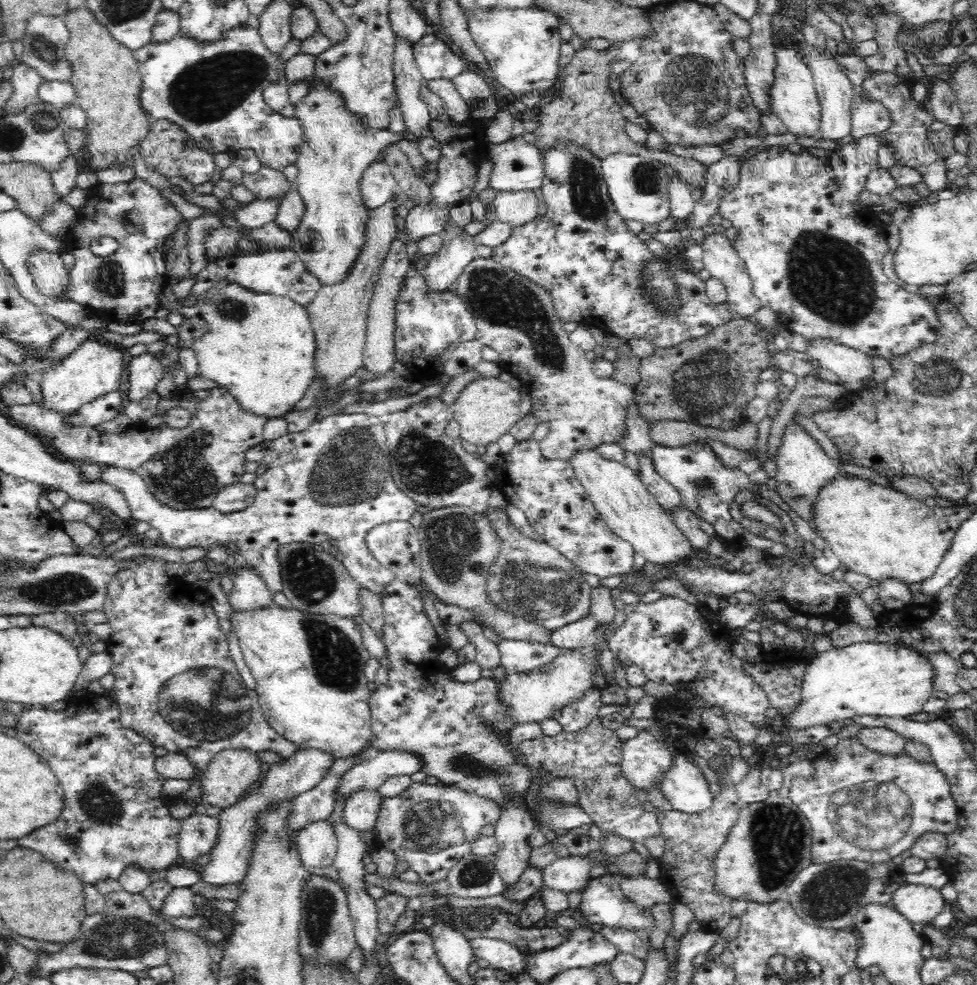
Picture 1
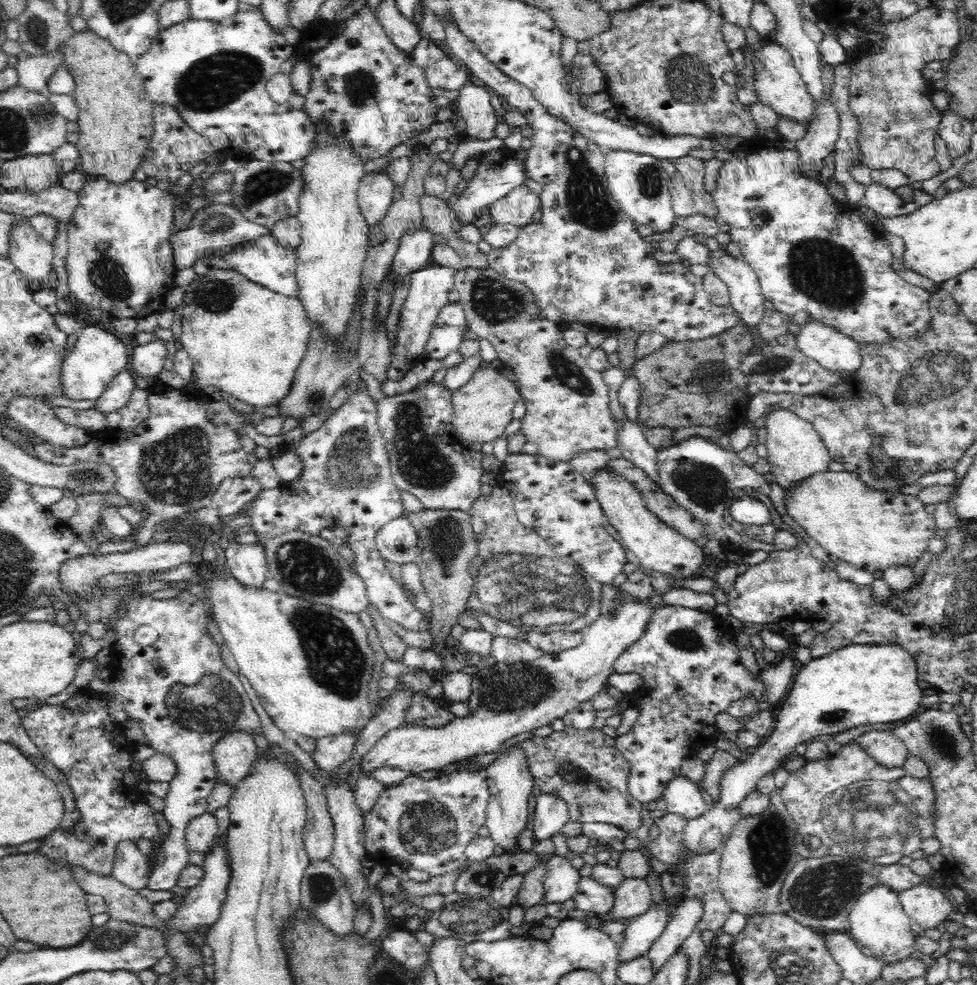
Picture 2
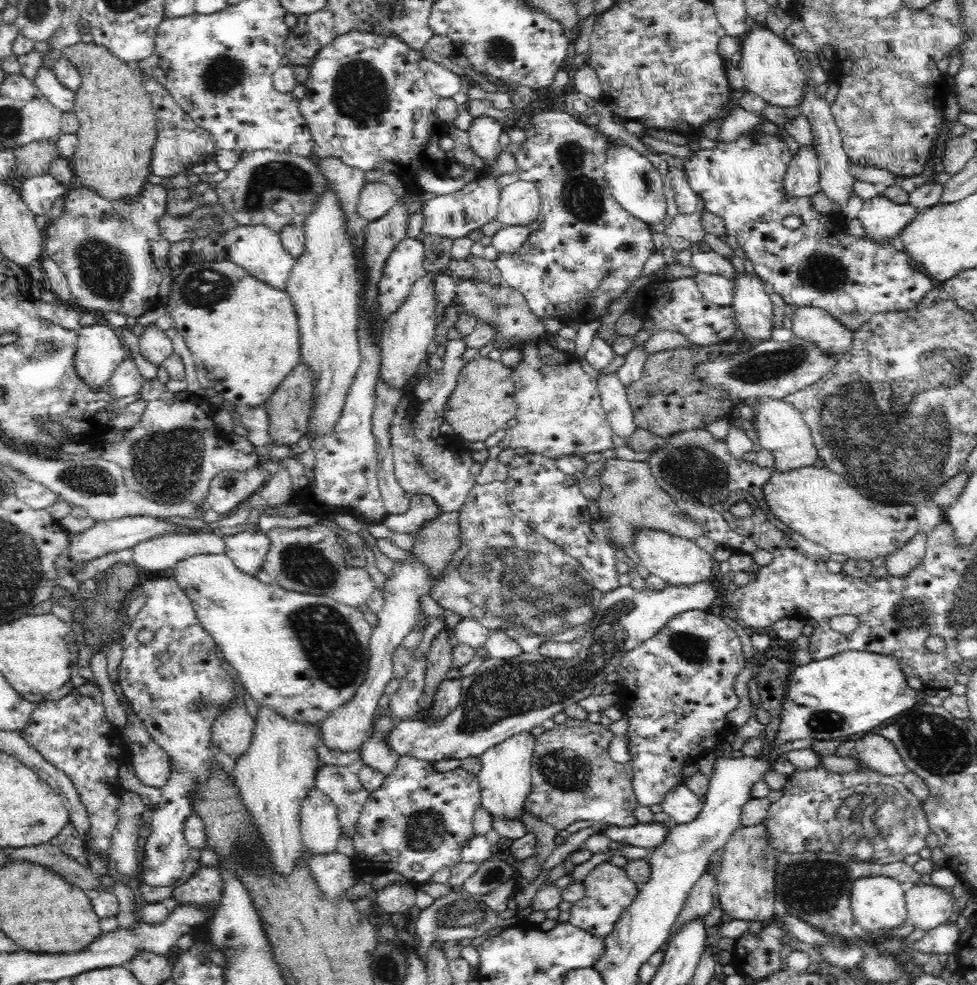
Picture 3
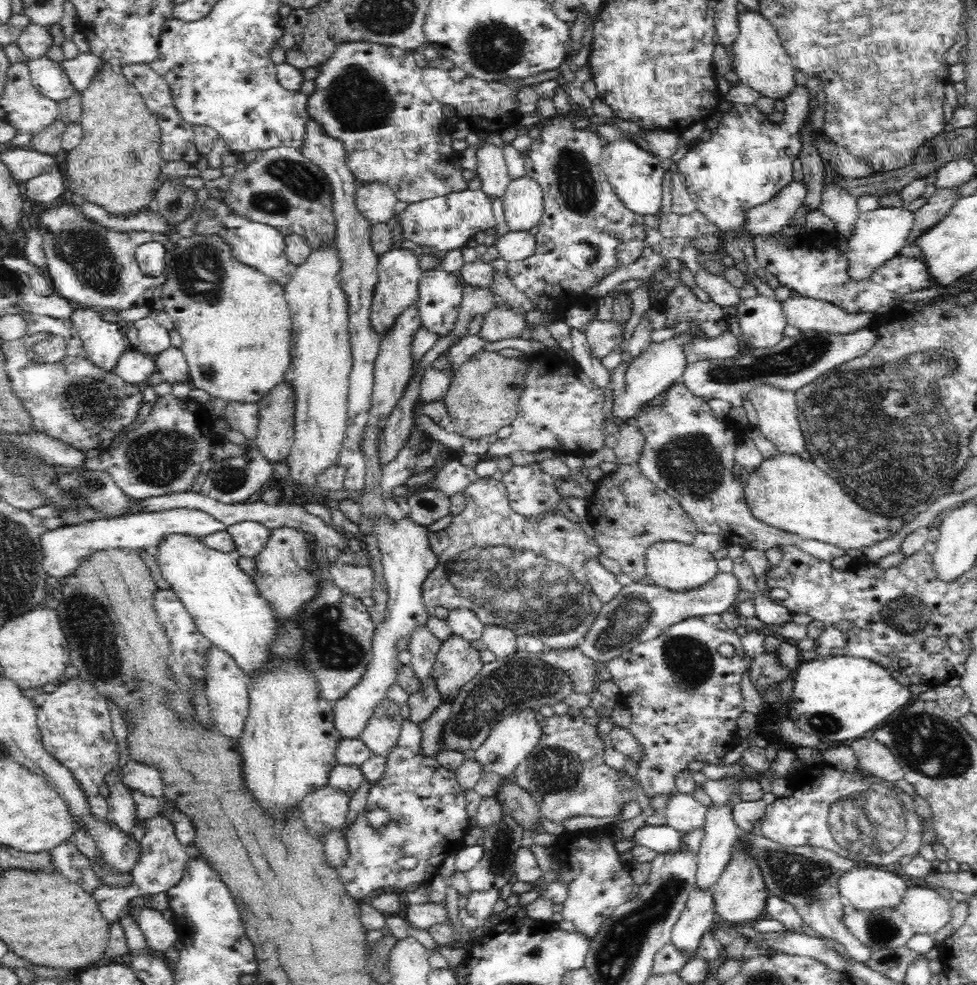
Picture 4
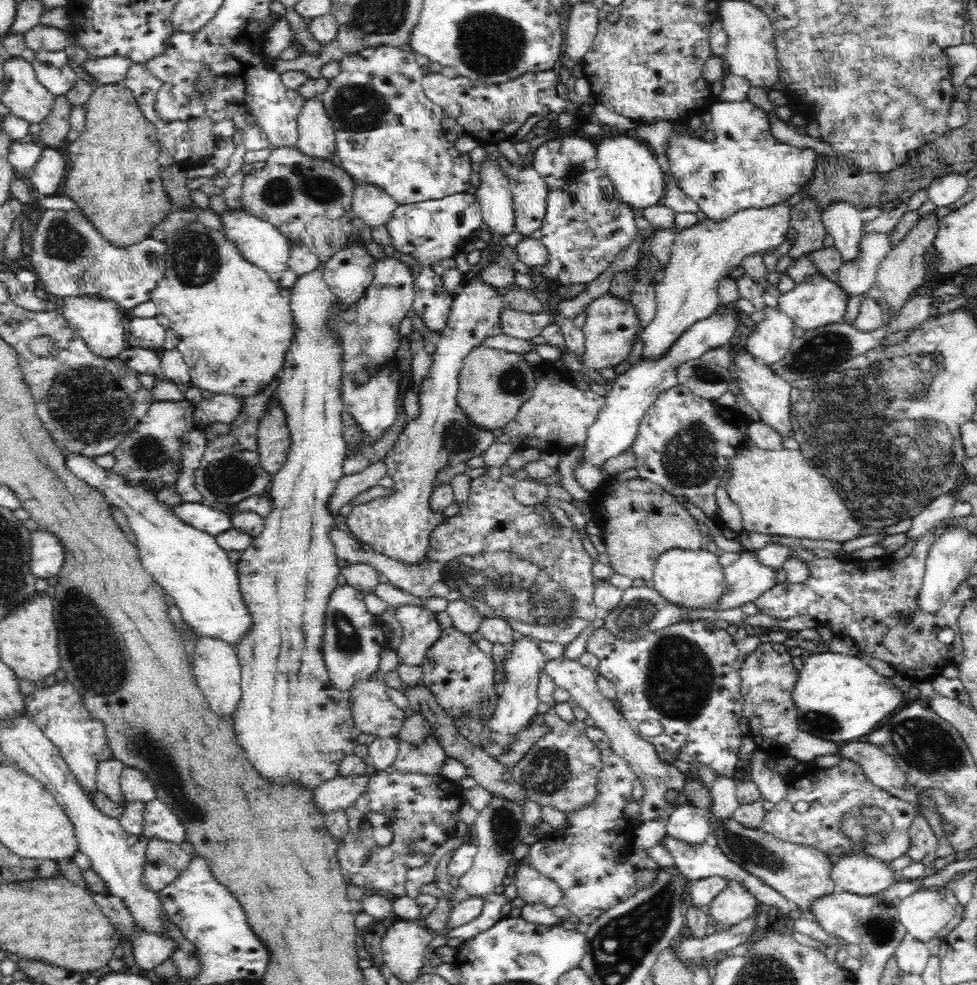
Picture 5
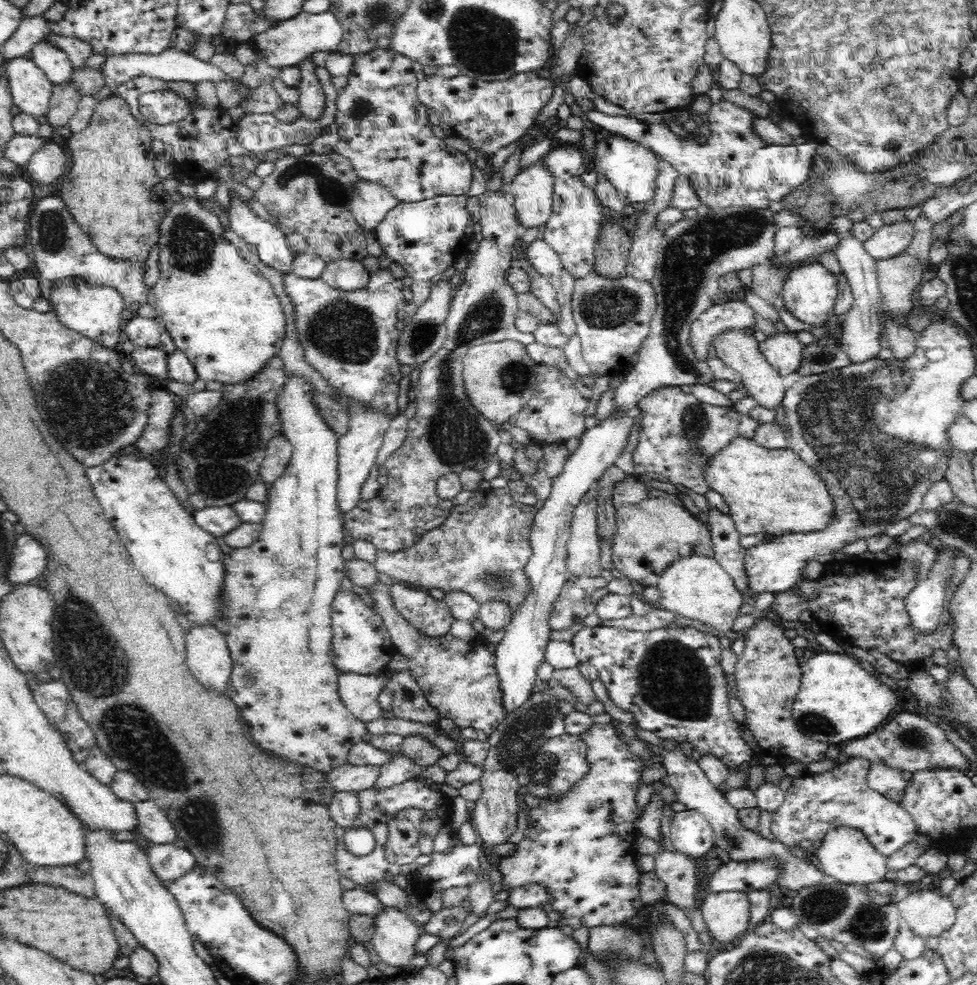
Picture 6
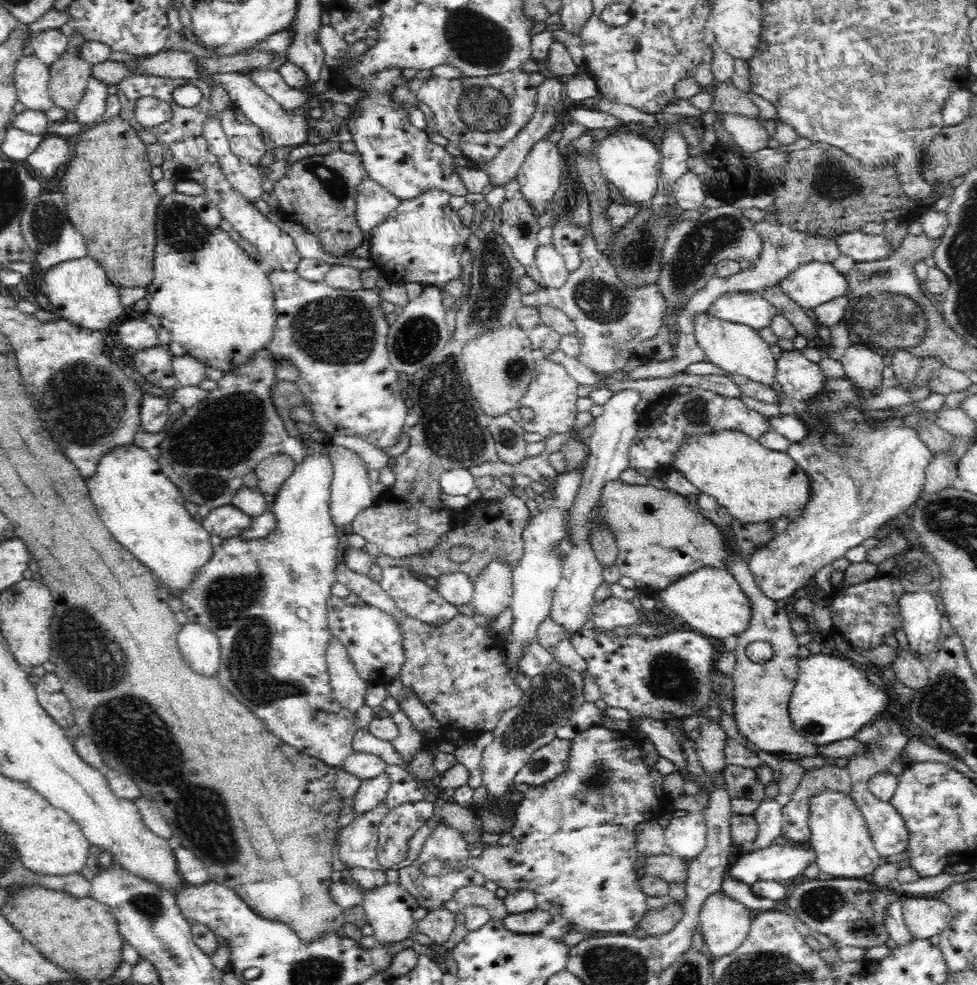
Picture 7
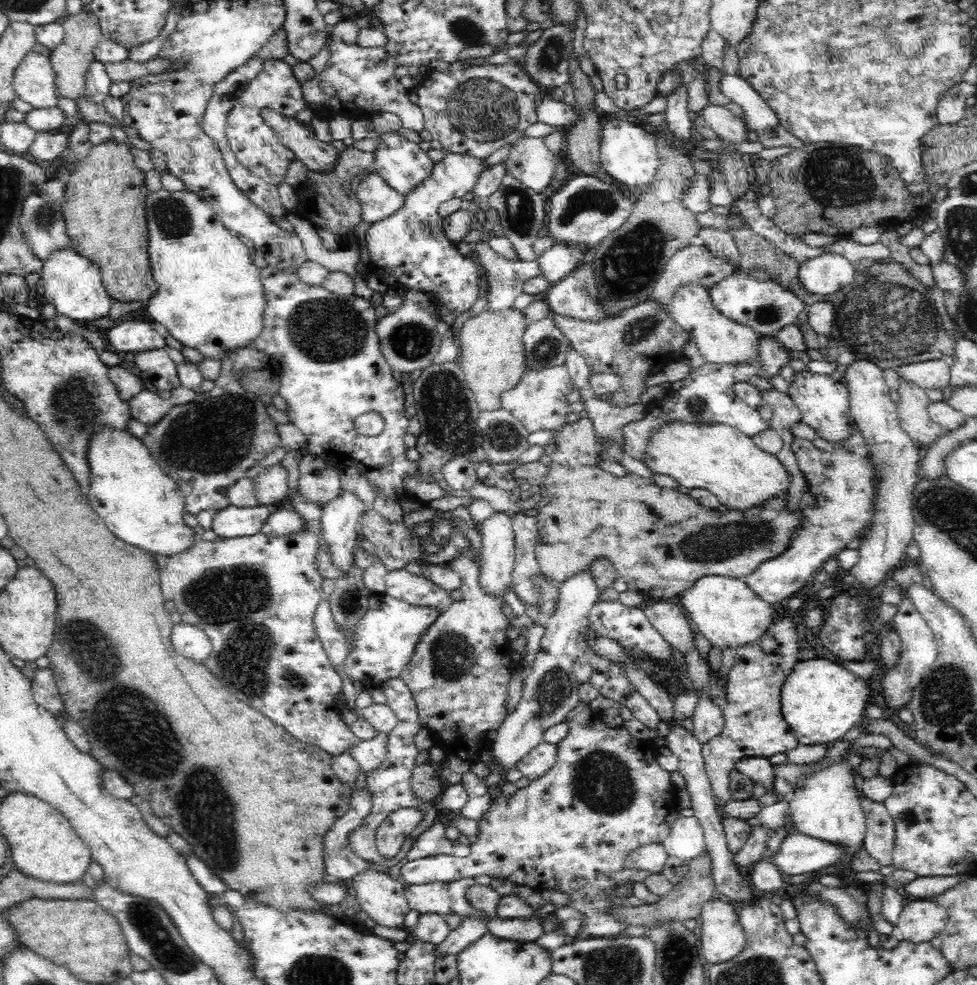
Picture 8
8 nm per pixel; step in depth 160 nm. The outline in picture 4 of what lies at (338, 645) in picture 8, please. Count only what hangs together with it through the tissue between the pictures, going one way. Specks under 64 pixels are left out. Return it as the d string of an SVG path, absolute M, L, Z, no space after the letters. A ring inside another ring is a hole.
M386 698L376 706L372 718L358 737L371 755L387 758L396 746L404 721L399 704Z

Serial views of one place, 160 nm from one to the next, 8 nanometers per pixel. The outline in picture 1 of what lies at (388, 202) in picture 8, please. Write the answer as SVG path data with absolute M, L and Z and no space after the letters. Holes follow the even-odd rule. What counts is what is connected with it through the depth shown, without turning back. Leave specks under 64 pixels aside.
M376 159L361 176L359 189L364 204L374 210L394 196L398 184L391 168L384 161Z

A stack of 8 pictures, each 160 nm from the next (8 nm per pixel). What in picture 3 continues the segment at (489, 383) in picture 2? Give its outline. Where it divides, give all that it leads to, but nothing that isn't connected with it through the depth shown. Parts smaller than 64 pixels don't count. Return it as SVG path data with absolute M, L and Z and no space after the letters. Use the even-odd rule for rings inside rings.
M482 356L465 363L460 371L457 385L446 404L445 419L455 434L468 443L468 447L481 446L498 430L505 429L508 420L515 418L518 403L515 401L512 373L513 367Z

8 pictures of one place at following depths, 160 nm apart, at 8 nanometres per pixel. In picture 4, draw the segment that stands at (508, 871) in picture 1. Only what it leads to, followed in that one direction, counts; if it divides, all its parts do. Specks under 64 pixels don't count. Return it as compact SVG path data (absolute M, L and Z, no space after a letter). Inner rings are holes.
M521 708L520 712L510 712L510 716L504 716L504 720L500 720L490 730L488 738L481 746L471 753L472 758L483 766L481 777L473 787L474 792L483 798L496 798L496 794L500 792L500 786L506 780L515 778L516 766L532 753L542 734L540 723L534 717L535 713L533 710L521 710Z

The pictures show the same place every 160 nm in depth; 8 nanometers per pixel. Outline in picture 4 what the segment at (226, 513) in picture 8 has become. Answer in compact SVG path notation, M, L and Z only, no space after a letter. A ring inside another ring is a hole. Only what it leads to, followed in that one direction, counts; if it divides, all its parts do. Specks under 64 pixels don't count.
M171 509L163 512L137 513L120 517L100 518L100 520L84 521L81 524L65 525L56 530L47 530L42 536L44 558L42 567L48 576L64 578L70 576L78 566L80 560L90 558L92 553L120 549L146 550L156 547L169 535L186 535L204 537L214 532L225 531L227 526L218 522L214 517L200 511L190 509Z

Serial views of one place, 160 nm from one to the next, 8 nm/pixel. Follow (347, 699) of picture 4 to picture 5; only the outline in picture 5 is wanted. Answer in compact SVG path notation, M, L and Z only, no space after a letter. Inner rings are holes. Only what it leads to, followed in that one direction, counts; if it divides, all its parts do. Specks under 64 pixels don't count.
M474 270L456 291L448 322L435 341L436 350L431 354L429 372L419 385L419 414L414 420L408 421L394 446L385 455L387 476L392 477L395 483L393 494L354 506L352 513L341 520L342 525L364 546L369 545L388 559L420 564L427 558L431 533L446 520L444 512L430 511L430 496L437 484L437 474L450 464L482 456L495 442L492 430L474 426L461 412L457 392L463 358L485 338L503 333L499 318L501 310L508 306L503 294L497 290L484 284Z

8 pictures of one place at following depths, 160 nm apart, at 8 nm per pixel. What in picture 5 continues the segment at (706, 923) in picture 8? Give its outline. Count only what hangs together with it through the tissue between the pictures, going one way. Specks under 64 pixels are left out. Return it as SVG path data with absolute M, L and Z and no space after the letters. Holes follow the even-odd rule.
M729 880L726 888L706 908L709 918L721 929L752 916L759 906L756 897L740 881Z

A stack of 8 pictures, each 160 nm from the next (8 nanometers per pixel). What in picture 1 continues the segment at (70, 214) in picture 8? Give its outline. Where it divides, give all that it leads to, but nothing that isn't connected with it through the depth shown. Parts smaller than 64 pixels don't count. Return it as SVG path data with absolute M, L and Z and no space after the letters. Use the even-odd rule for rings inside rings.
M84 6L67 11L64 16L70 32L65 52L73 69L75 104L86 113L84 145L89 150L91 167L97 172L128 160L130 148L146 138L152 122L139 103L142 77L133 52L118 43Z

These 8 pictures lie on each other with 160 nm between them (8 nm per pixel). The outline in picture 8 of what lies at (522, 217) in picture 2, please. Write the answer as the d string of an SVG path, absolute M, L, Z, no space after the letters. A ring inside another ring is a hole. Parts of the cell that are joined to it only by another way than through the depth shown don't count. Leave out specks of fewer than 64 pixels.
M520 138L504 161L507 172L524 186L543 194L555 174L555 155L540 138Z

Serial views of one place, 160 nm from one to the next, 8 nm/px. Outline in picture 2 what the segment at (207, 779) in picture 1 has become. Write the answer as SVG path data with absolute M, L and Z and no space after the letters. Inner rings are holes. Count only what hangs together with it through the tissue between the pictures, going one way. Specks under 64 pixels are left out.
M244 731L226 733L213 749L216 765L216 780L222 780L234 789L238 782L250 774L256 756L257 745L252 734Z

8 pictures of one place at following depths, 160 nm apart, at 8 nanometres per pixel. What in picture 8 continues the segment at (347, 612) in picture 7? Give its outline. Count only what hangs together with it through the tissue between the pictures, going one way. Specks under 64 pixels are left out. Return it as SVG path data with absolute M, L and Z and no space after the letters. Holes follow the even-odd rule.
M388 594L371 596L371 608L354 626L353 645L344 662L343 671L363 684L364 689L382 687L390 679L398 678L408 666L424 629L432 626L440 613L430 607L412 607Z

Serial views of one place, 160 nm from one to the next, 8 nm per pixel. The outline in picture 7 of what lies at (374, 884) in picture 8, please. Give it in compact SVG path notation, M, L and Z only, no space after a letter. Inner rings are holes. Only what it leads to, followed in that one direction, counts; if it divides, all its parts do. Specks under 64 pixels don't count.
M396 883L384 884L372 890L363 890L362 900L366 922L373 928L376 942L390 947L394 942L402 942L415 932L417 920L413 911L418 901Z

